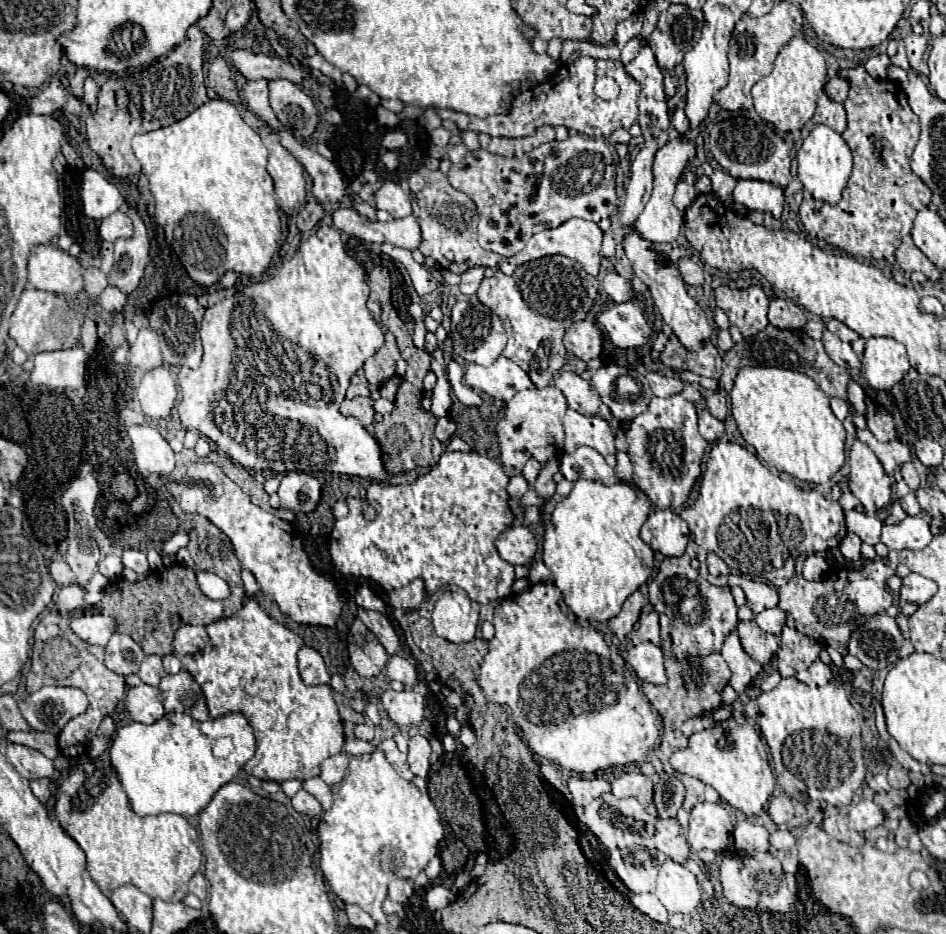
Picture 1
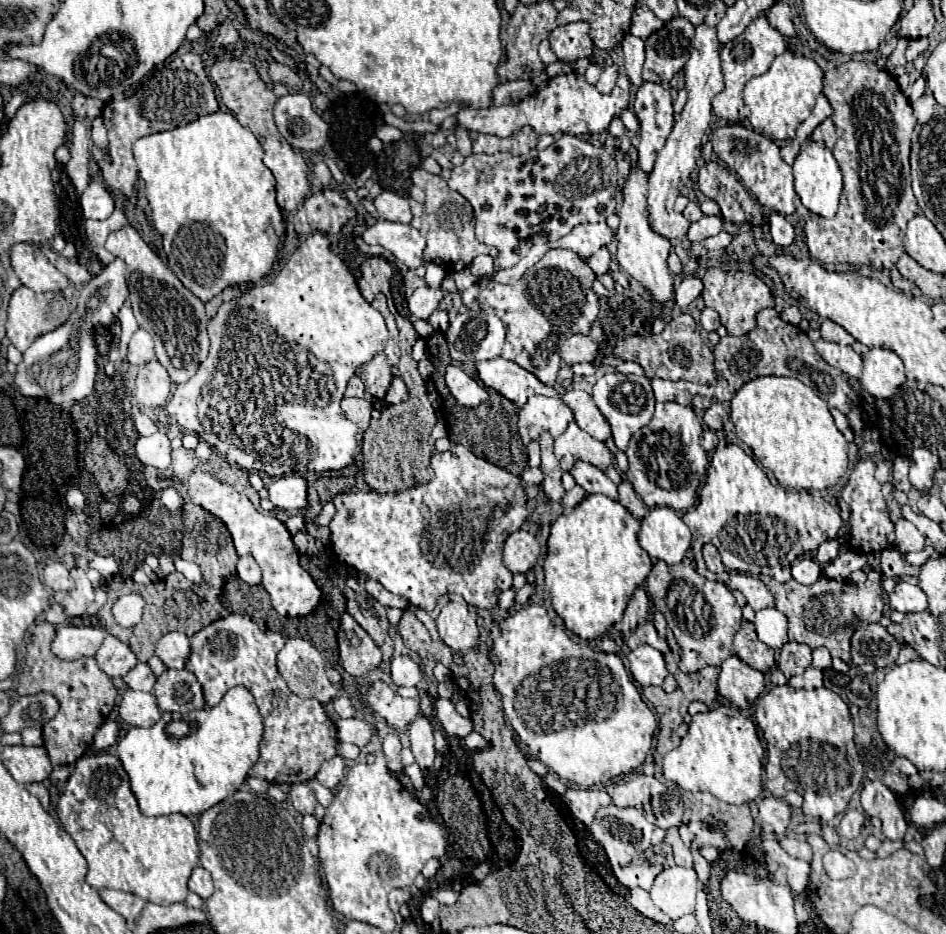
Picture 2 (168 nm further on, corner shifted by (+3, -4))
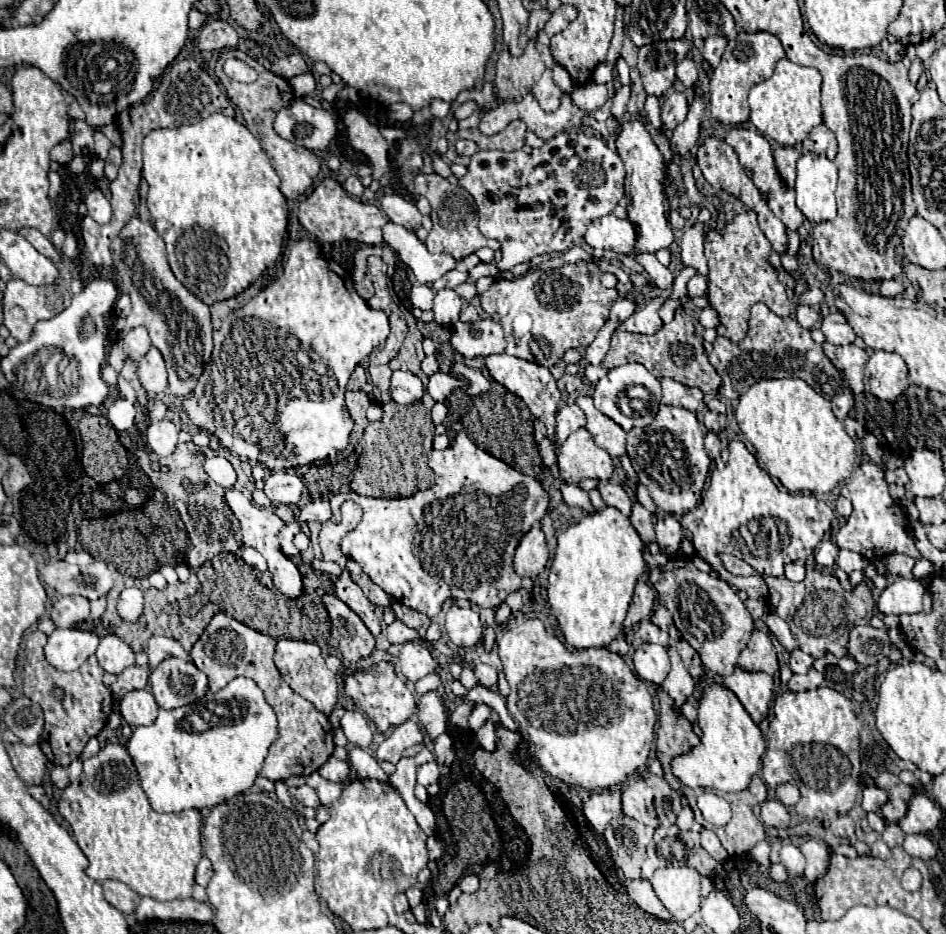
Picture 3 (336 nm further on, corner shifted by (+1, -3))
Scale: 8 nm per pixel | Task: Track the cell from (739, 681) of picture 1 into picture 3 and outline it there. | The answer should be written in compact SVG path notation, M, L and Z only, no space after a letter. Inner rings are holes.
M737 666L731 676L723 678L723 686L739 698L739 702L755 722L761 722L767 716L773 696L773 678L769 674L747 672Z

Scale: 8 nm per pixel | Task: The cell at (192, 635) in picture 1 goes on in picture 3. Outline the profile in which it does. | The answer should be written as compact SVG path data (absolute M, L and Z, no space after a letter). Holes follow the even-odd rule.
M153 636L147 642L147 656L149 656L149 666L155 668L161 664L161 660L167 660L169 656L177 656L181 660L187 660L189 654L183 650L183 646L175 638L167 636Z

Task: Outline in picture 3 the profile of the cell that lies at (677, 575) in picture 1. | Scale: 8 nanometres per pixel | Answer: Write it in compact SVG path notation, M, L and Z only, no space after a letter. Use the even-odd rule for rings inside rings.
M671 556L665 566L649 572L649 580L659 594L659 604L673 614L677 630L695 648L705 668L719 676L731 674L739 652L745 648L753 632L751 614L735 590L725 580L697 570L687 556Z

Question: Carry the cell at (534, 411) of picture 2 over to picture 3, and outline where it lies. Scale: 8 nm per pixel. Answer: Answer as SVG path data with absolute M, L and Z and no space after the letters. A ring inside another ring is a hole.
M565 404L557 408L555 420L557 420L557 442L559 444L563 444L571 432L585 426L585 414L575 404Z

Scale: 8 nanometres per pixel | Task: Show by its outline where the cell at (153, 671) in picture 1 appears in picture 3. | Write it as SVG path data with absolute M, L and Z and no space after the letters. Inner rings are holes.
M129 666L127 670L123 670L123 672L117 676L117 682L111 686L111 690L113 690L113 696L115 696L115 698L121 698L125 692L145 688L147 682L149 682L149 670L147 670L147 668Z

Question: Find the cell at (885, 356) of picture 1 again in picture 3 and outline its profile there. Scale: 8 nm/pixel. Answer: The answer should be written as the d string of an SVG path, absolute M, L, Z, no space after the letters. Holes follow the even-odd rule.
M873 352L865 364L865 392L879 400L895 402L897 396L909 386L907 364L899 354Z

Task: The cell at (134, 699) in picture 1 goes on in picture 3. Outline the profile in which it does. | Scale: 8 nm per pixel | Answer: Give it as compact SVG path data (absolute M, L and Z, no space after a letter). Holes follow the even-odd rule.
M143 688L143 690L133 690L133 692L125 694L119 704L119 710L121 710L121 716L125 718L127 724L147 726L147 724L155 722L159 706L157 706L153 694Z

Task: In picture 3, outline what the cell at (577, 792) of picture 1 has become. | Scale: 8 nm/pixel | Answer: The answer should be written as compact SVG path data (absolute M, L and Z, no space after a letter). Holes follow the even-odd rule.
M601 792L601 794L591 794L583 800L583 814L591 822L591 826L601 834L605 826L609 824L611 818L617 814L621 816L621 796L613 796L611 792Z

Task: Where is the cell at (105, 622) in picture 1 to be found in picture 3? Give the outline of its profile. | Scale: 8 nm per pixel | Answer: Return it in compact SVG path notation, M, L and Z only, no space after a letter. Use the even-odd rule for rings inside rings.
M57 628L47 644L45 656L51 666L63 672L77 670L91 654L95 654L99 644L99 636L93 632L83 632L77 628Z

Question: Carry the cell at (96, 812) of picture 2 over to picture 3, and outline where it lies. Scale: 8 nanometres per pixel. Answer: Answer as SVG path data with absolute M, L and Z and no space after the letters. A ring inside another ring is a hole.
M107 744L97 756L83 762L83 774L79 776L79 782L71 782L61 794L59 812L69 822L75 842L87 856L89 868L85 872L95 882L119 880L139 896L149 896L161 902L175 898L191 898L195 886L195 868L203 856L199 832L201 814L199 810L183 810L177 814L155 812L145 798L131 756L121 744Z

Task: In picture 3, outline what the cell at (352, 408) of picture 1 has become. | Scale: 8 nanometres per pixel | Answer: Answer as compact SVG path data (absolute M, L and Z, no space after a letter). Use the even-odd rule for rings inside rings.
M357 390L357 392L345 392L345 402L347 402L349 414L351 414L353 422L355 422L355 428L353 428L353 434L351 434L351 444L355 444L355 442L361 440L363 430L369 424L369 420L365 418L365 412L367 412L371 400L369 400L369 396L365 392Z

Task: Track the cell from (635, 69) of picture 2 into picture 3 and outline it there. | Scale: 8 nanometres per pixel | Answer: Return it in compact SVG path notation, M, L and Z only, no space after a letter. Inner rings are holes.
M647 96L645 100L645 114L647 120L655 130L661 130L661 118L659 118L659 98L657 96Z

